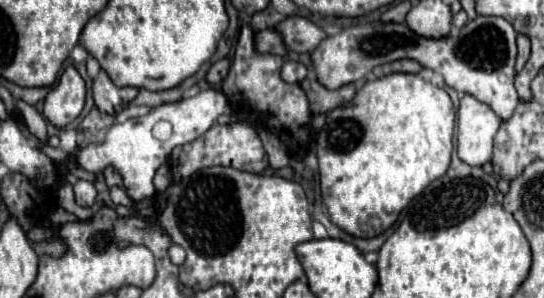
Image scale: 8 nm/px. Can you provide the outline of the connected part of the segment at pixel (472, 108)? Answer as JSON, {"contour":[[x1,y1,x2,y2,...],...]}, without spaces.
{"contour":[[465,94,457,112,457,154,471,166,483,166,491,158,493,138,501,126,495,112]]}

